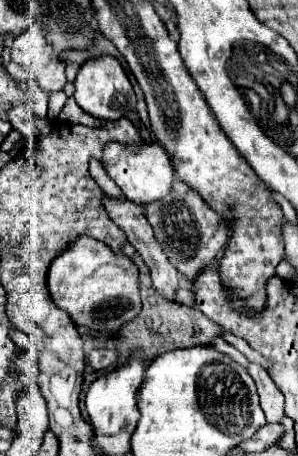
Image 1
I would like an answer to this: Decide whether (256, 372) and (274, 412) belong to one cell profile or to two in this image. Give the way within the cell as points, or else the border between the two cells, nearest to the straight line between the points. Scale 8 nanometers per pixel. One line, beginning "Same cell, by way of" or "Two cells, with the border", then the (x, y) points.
Same cell, by way of (270, 411)

